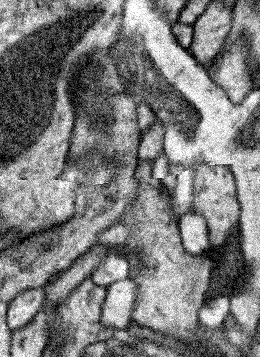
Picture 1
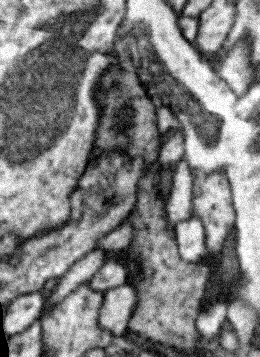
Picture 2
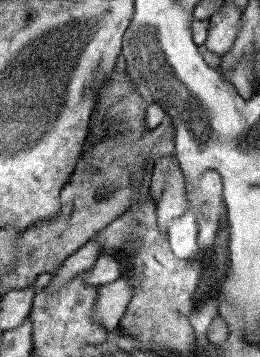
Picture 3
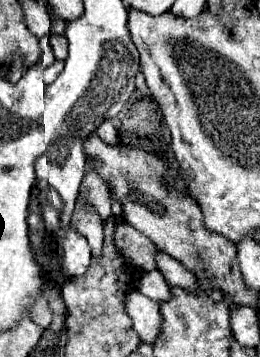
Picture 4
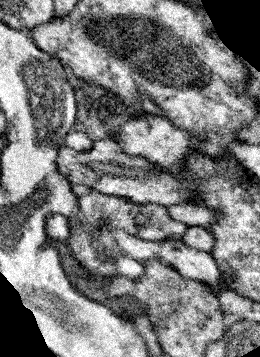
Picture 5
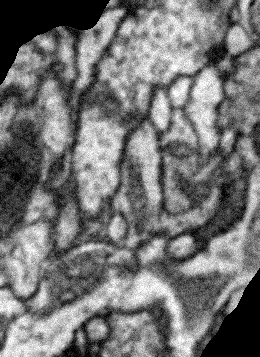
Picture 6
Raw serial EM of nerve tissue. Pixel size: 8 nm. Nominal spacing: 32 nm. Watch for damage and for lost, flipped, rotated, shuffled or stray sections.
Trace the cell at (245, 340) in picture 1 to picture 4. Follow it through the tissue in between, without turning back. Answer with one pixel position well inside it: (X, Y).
(42, 315)

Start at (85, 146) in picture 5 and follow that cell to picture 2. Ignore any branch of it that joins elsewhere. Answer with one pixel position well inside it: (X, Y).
(166, 118)

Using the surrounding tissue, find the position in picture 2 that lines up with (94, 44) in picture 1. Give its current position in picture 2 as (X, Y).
(98, 38)

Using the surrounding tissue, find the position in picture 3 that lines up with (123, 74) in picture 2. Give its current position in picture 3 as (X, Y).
(114, 70)

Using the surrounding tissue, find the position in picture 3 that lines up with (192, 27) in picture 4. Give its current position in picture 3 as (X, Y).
(68, 11)

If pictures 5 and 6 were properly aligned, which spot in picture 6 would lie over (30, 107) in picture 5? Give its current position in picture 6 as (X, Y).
(74, 299)

